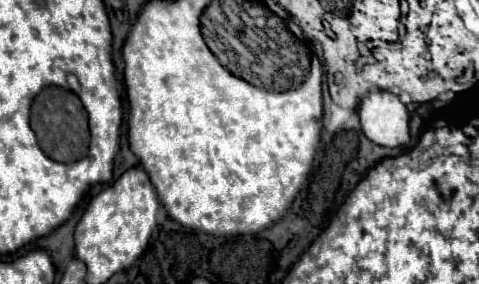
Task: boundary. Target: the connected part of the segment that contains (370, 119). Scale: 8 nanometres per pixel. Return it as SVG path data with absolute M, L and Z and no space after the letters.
M371 91L361 99L359 107L359 119L361 129L365 137L381 147L399 147L409 141L409 113L405 105L399 101L399 97L391 91Z

